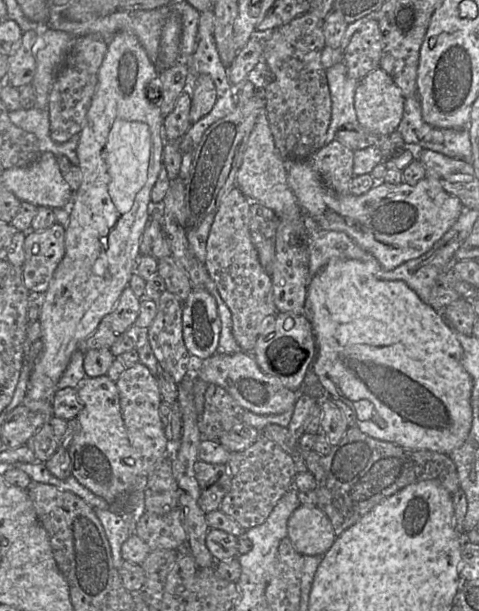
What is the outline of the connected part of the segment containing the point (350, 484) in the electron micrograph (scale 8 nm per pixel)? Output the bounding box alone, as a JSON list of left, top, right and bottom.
[261,424,460,536]

